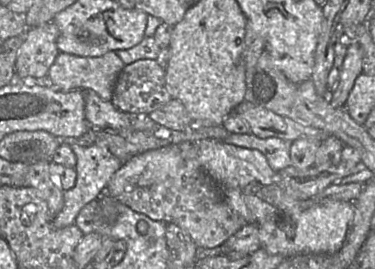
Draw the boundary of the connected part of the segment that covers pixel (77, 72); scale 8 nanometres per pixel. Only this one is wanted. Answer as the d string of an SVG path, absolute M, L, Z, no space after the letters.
M116 51L99 57L81 57L59 52L46 80L61 91L92 90L103 100L111 100L118 75L125 67Z

